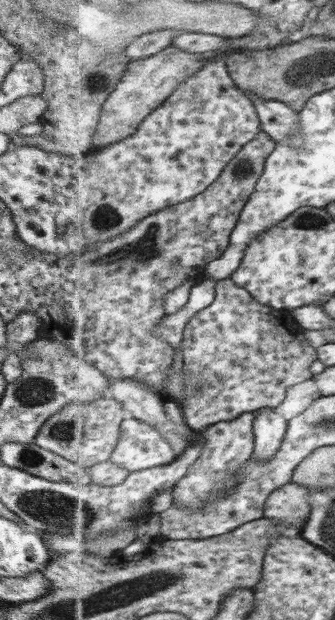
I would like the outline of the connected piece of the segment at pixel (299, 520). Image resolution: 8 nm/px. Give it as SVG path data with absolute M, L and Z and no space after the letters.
M294 482L273 492L267 502L266 517L285 521L287 524L302 525L312 515L310 489Z

